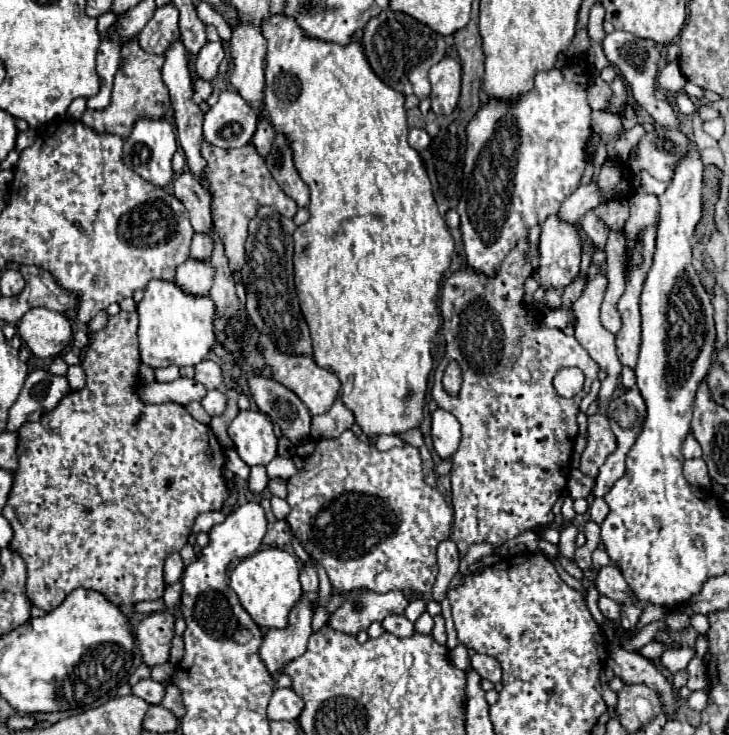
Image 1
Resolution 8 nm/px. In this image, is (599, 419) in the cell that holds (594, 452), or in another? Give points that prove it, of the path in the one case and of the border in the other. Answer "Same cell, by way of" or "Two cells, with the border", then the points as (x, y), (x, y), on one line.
Same cell, by way of (594, 436)

